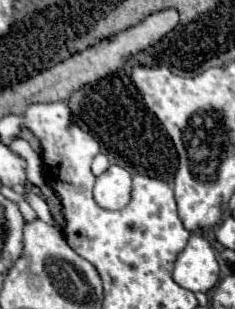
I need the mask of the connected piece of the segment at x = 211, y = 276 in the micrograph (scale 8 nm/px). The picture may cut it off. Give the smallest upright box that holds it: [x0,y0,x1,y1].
[173,233,219,293]

